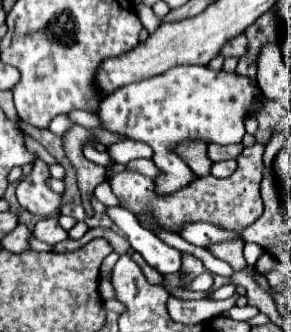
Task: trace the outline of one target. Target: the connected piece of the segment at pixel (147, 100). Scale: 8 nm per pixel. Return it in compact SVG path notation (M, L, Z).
M178 66L166 74L124 86L98 102L96 116L104 130L120 134L128 140L138 140L154 150L152 160L164 172L156 180L160 194L170 194L196 176L186 162L176 154L176 146L202 140L206 144L236 144L242 142L246 130L244 120L262 108L264 94L254 78L212 70L208 66Z

